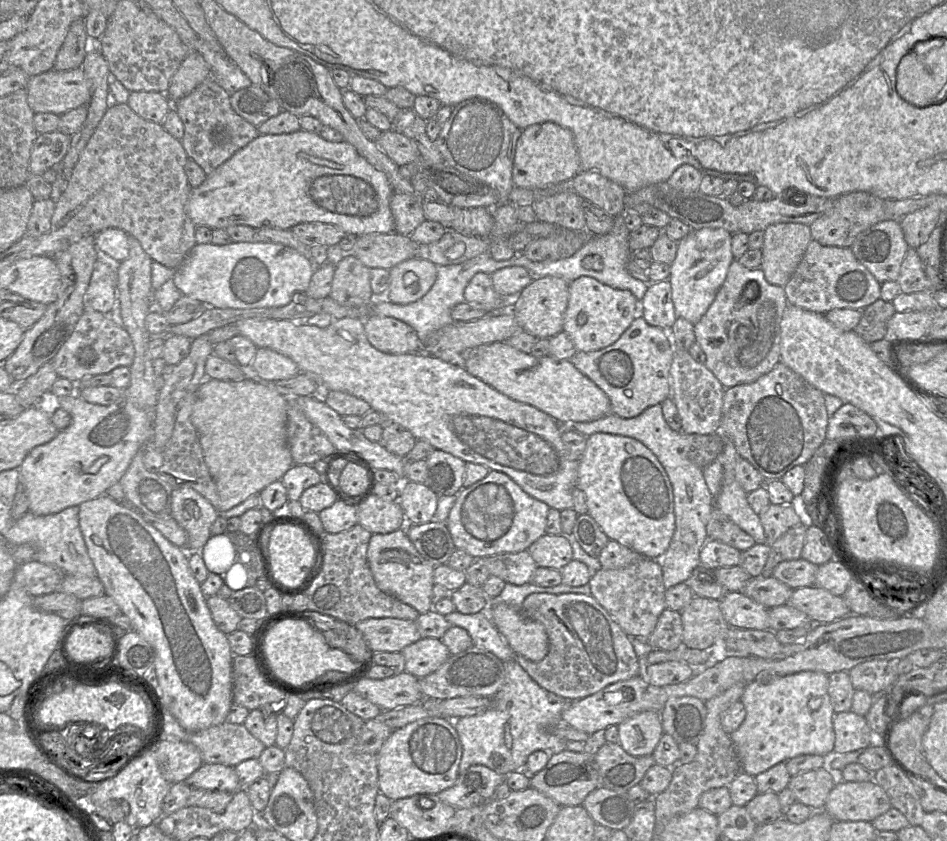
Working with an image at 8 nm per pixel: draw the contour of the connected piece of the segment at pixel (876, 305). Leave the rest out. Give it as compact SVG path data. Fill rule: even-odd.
M879 298L862 310L860 322L854 331L867 343L888 339L887 324L895 313L892 302Z

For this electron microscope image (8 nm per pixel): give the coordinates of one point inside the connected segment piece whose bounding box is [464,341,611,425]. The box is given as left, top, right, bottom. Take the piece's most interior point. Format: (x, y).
(556, 387)

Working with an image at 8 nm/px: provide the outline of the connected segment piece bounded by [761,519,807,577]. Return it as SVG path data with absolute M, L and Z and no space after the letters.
M807 521L790 528L781 537L770 545L770 552L762 571L762 576L771 577L773 569L783 561L801 558L807 531Z

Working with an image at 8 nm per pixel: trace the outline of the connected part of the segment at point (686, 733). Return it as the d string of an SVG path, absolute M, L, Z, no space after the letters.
M693 696L669 698L659 711L664 733L669 734L678 743L691 743L696 745L701 736L706 715L705 702Z

